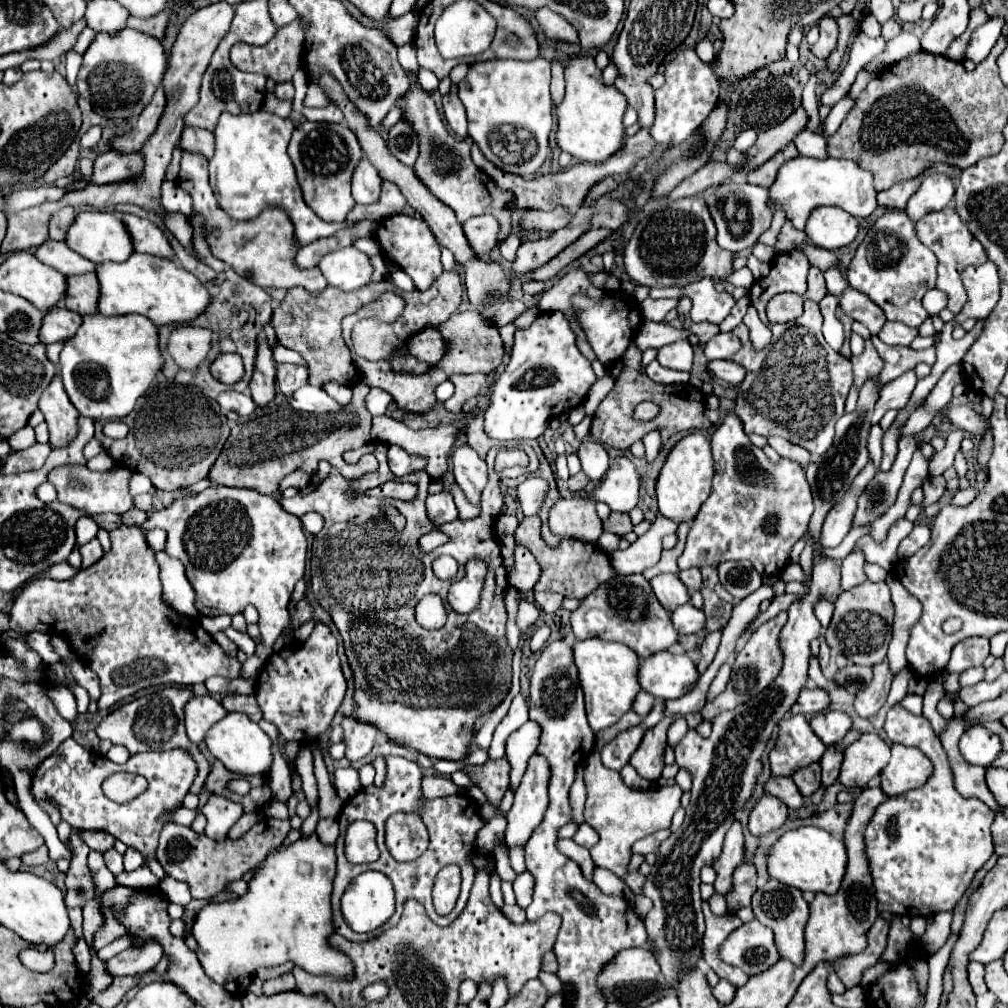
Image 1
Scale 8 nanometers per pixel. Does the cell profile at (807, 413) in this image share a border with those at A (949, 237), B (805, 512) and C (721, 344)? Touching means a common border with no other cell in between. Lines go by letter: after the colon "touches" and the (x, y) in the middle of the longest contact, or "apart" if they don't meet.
A: apart
B: touches (741, 423)
C: touches (740, 344)

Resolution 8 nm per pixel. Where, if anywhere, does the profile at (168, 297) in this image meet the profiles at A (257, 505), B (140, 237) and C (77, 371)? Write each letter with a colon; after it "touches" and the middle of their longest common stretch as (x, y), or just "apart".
A: apart
B: touches (152, 254)
C: touches (128, 313)

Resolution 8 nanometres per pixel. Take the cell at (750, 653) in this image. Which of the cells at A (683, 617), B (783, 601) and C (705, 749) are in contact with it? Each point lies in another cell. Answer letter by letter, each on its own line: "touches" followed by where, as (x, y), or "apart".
A: apart
B: touches (768, 620)
C: touches (771, 682)

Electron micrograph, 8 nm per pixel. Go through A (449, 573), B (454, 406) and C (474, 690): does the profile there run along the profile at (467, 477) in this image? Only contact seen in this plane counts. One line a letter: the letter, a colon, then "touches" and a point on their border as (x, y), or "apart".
A: apart
B: apart
C: touches (486, 482)

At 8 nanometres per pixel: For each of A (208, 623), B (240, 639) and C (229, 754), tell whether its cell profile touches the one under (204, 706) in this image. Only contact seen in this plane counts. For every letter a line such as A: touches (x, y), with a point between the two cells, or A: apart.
A: apart
B: apart
C: touches (213, 724)

